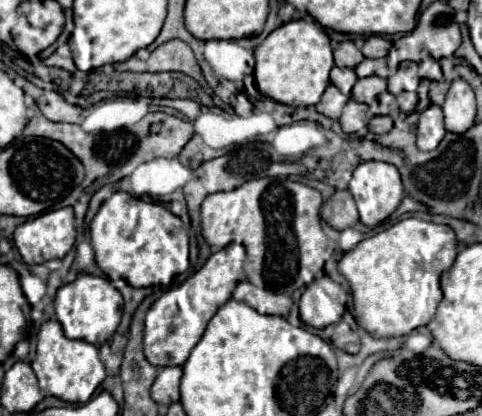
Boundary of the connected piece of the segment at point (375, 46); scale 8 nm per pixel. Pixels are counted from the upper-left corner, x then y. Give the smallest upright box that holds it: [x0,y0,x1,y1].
[362,35,392,57]

